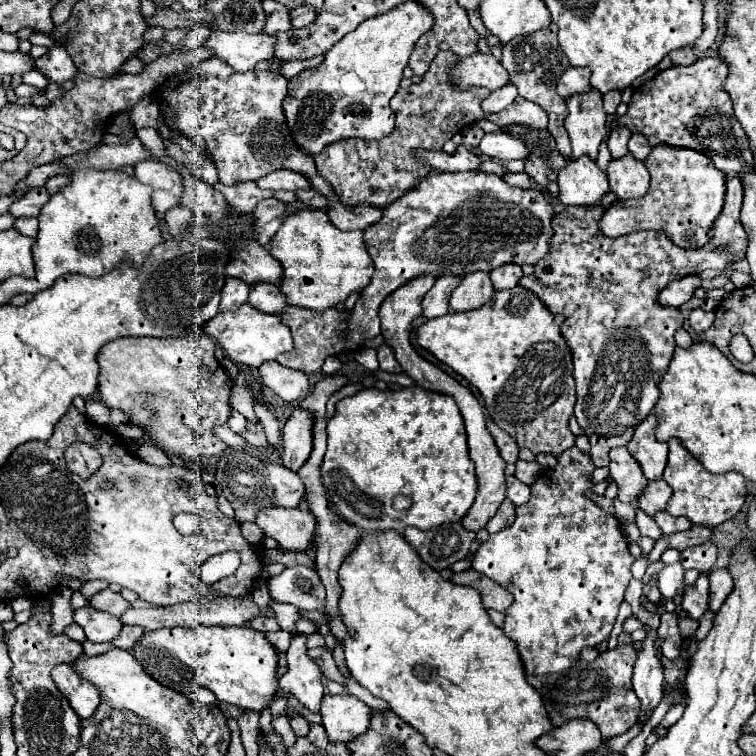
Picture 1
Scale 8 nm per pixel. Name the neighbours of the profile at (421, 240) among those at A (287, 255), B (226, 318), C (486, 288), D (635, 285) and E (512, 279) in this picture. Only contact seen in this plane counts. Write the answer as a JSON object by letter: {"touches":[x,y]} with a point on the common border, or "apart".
{"A":{"touches":[370,260]},"B":{"touches":[291,336]},"C":{"touches":[475,271]},"D":{"touches":[549,240]},"E":{"touches":[506,264]}}

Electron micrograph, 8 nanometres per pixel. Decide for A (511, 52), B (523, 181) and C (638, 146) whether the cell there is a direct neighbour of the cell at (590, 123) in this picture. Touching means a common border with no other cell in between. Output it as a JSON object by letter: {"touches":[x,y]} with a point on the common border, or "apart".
{"A":{"touches":[565,129]},"B":"apart","C":"apart"}

